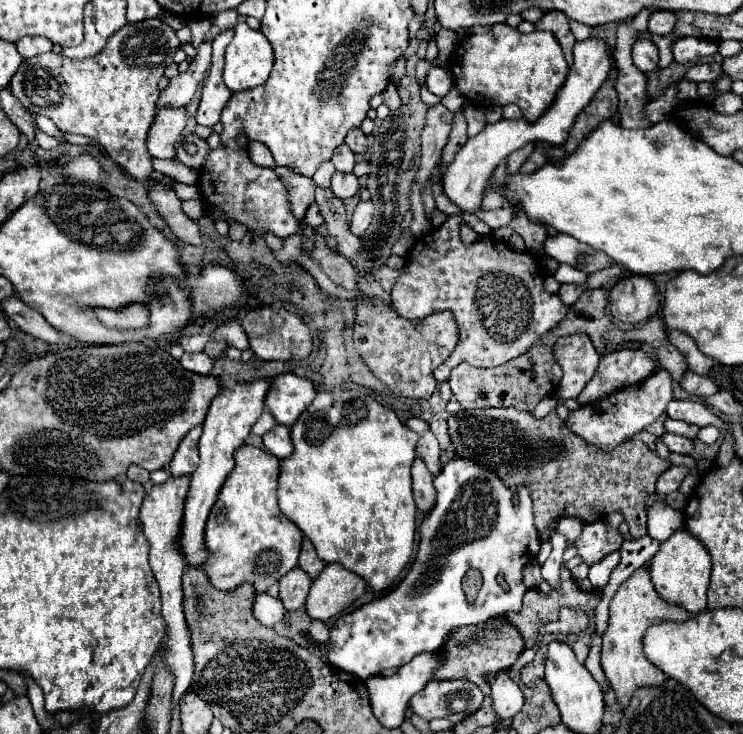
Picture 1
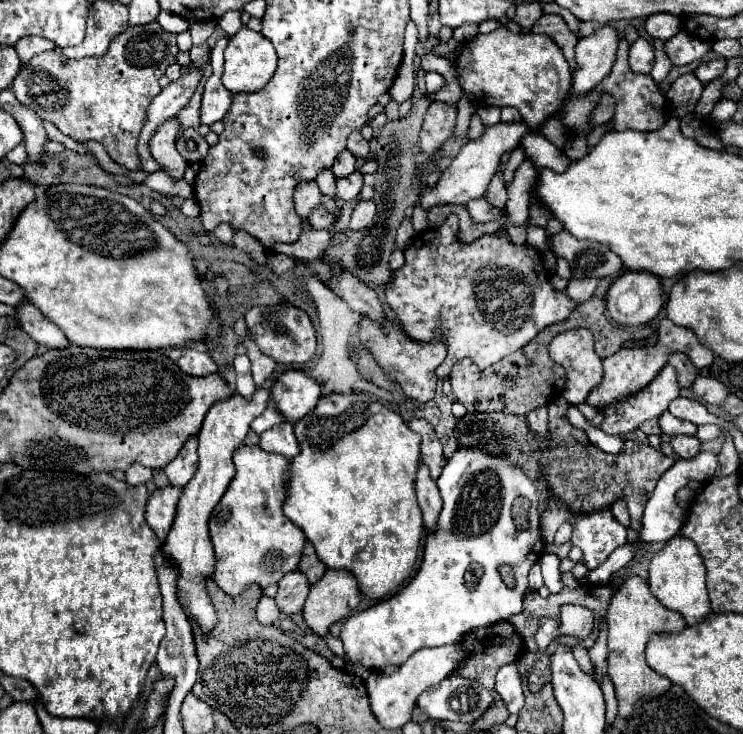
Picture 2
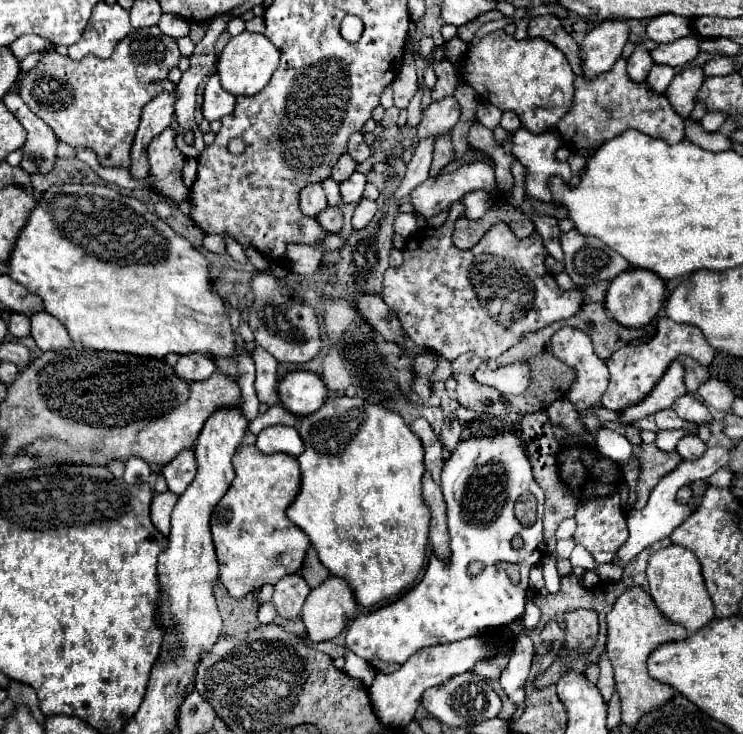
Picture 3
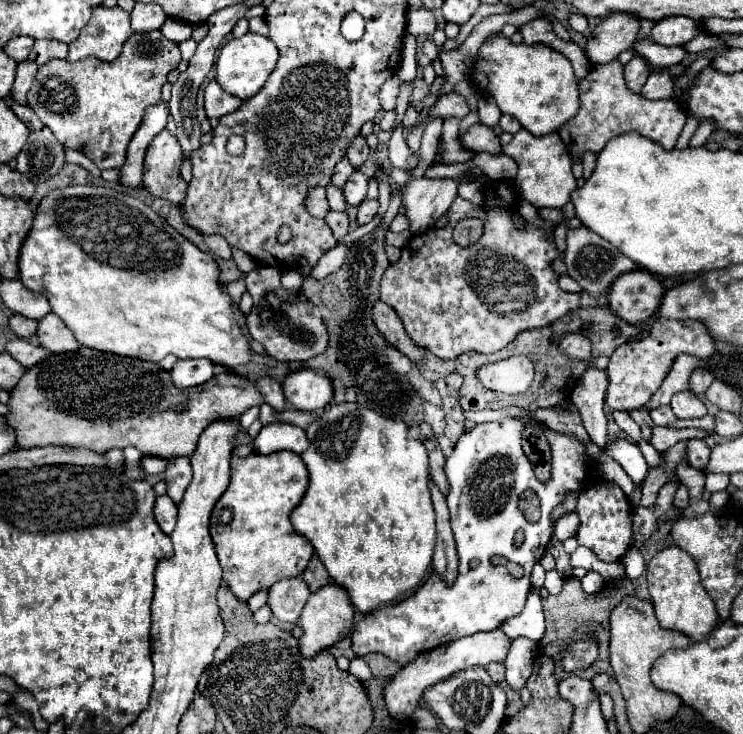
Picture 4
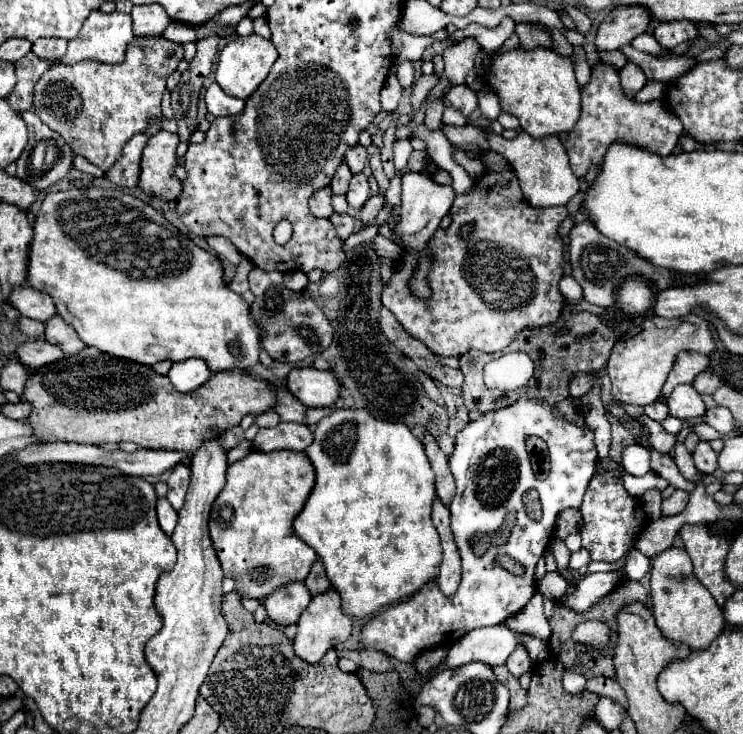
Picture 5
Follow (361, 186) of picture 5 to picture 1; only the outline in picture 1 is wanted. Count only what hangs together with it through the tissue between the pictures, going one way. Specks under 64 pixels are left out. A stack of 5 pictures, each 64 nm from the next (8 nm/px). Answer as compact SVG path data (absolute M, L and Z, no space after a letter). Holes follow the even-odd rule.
M334 172L332 180L330 180L330 190L338 196L338 198L352 198L358 192L360 184L358 178L354 174L344 174L344 172Z

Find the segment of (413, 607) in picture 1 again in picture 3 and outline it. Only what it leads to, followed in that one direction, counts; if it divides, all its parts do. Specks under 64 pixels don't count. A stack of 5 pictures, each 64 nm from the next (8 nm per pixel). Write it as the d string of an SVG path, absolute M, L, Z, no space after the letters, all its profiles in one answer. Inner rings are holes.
M508 430L490 438L460 442L442 468L440 486L446 500L450 556L442 560L430 554L426 572L412 590L386 606L358 614L348 624L346 646L366 662L384 660L404 664L420 648L458 642L482 630L506 626L524 614L528 572L544 556L544 492L536 486L520 440ZM522 492L534 494L538 502L538 520L530 528L520 526L514 518L514 502ZM470 562L484 564L484 570L476 578L468 576ZM498 562L518 564L522 580L512 584L496 566Z

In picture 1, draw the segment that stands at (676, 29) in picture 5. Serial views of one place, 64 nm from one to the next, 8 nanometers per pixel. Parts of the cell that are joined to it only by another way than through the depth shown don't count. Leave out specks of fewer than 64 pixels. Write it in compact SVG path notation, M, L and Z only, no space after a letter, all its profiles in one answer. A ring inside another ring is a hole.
M654 12L648 20L648 30L652 34L668 34L672 28L674 28L674 14L668 14L668 12Z

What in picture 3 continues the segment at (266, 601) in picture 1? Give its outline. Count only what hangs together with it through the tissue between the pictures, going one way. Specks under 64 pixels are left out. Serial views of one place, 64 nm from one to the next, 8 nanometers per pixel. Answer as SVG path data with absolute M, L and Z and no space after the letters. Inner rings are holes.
M264 602L264 604L260 606L260 610L258 610L258 620L260 620L260 624L272 624L274 618L276 618L276 608L274 608L274 604L272 604L272 602Z

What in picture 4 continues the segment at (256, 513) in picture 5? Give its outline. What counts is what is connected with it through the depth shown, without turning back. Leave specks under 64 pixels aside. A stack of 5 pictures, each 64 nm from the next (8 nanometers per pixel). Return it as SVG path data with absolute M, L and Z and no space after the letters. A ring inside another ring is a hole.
M276 452L276 454L248 454L244 458L232 458L232 478L228 490L216 502L212 516L210 516L210 534L216 546L216 554L222 566L222 578L226 586L234 592L236 598L248 600L256 590L270 588L282 578L300 576L308 566L308 560L314 552L312 544L302 536L296 534L290 524L290 512L300 502L306 492L308 470L304 462L294 452Z

